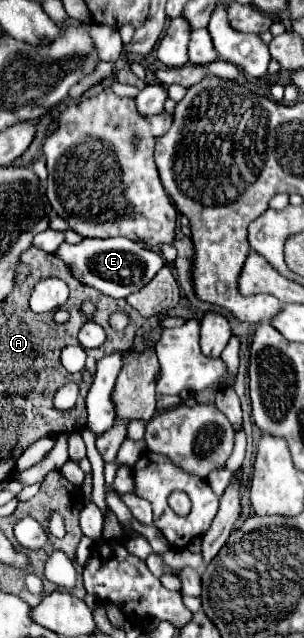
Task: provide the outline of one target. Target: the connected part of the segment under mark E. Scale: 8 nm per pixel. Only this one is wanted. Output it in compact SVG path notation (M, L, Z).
M84 238L80 244L62 244L56 252L72 270L72 274L100 290L106 296L112 298L126 298L132 292L138 292L148 284L148 278L154 278L156 272L164 266L164 260L160 254L146 250L138 242L132 242L128 238L106 238L106 240L94 240L94 238Z

